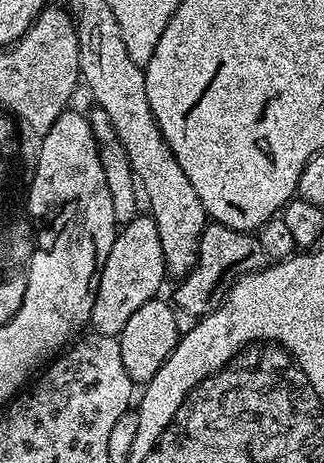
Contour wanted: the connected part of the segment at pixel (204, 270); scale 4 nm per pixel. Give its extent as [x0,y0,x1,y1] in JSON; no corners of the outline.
[173,223,269,318]

